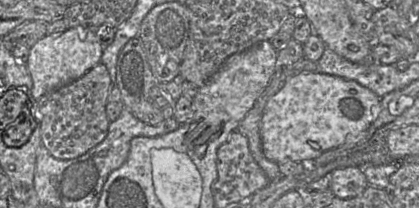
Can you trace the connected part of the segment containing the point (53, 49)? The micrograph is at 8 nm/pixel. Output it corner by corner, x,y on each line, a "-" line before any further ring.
83,27
69,28
61,34
47,34
30,47
25,65
32,79
32,96
38,100
43,95
72,83
101,62
104,47
95,30

